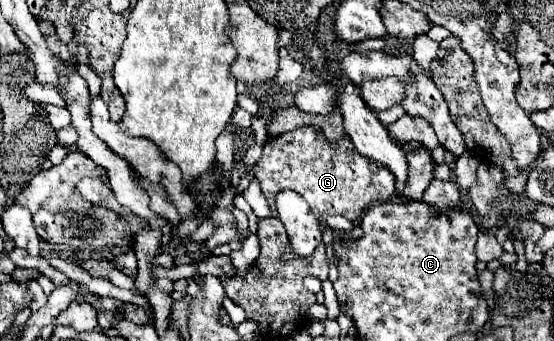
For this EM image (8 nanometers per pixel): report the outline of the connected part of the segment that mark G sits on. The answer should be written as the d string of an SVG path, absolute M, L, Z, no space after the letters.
M300 127L268 139L262 151L262 159L254 165L254 175L258 177L262 193L270 203L272 217L276 217L274 199L284 189L300 193L318 221L324 221L330 215L356 219L368 205L386 201L395 194L395 177L388 175L388 169L380 169L380 165L364 161L348 137L336 145L330 145L324 135L316 133L312 127Z

